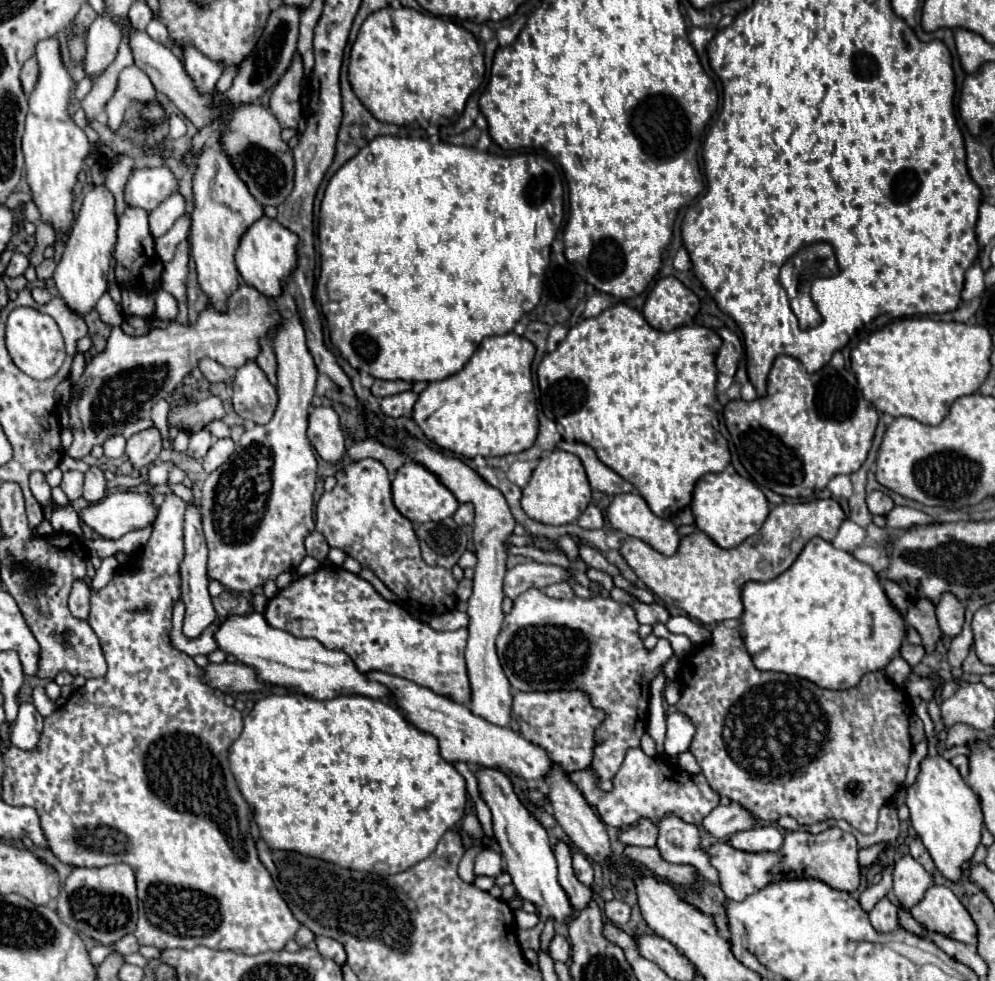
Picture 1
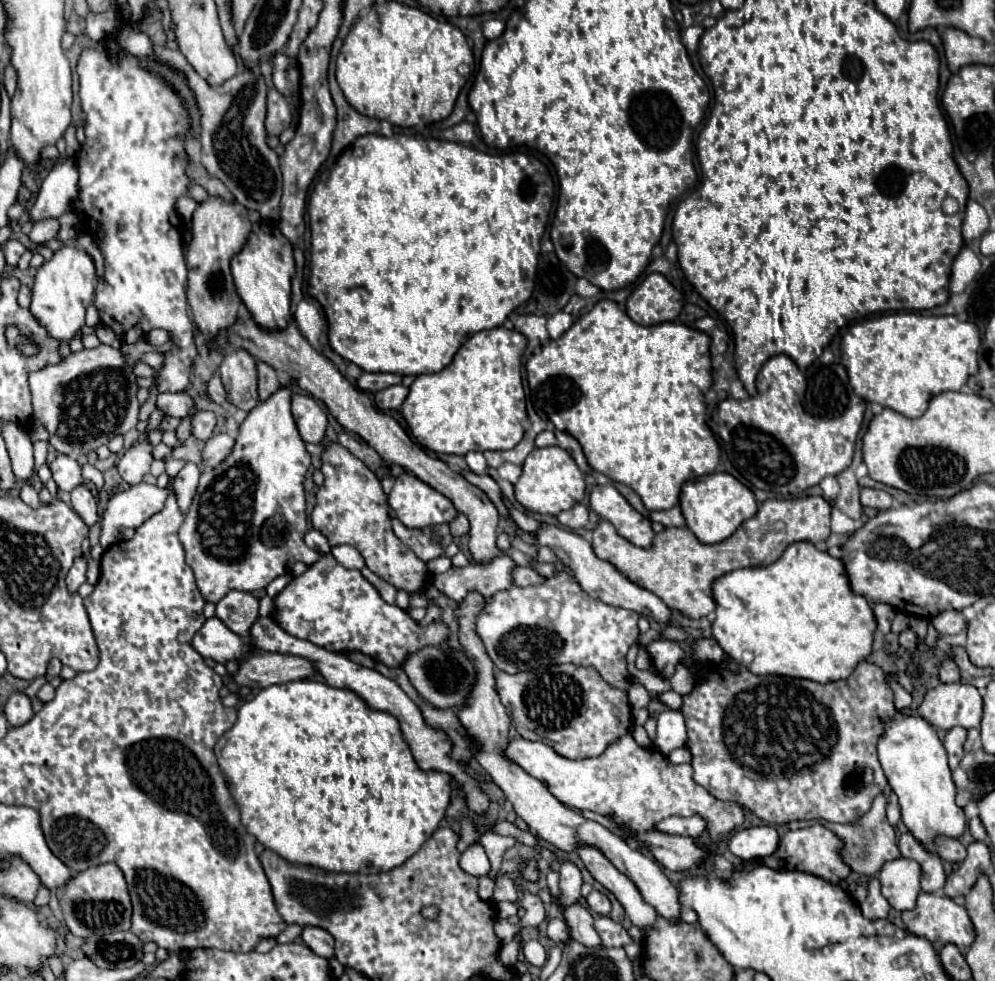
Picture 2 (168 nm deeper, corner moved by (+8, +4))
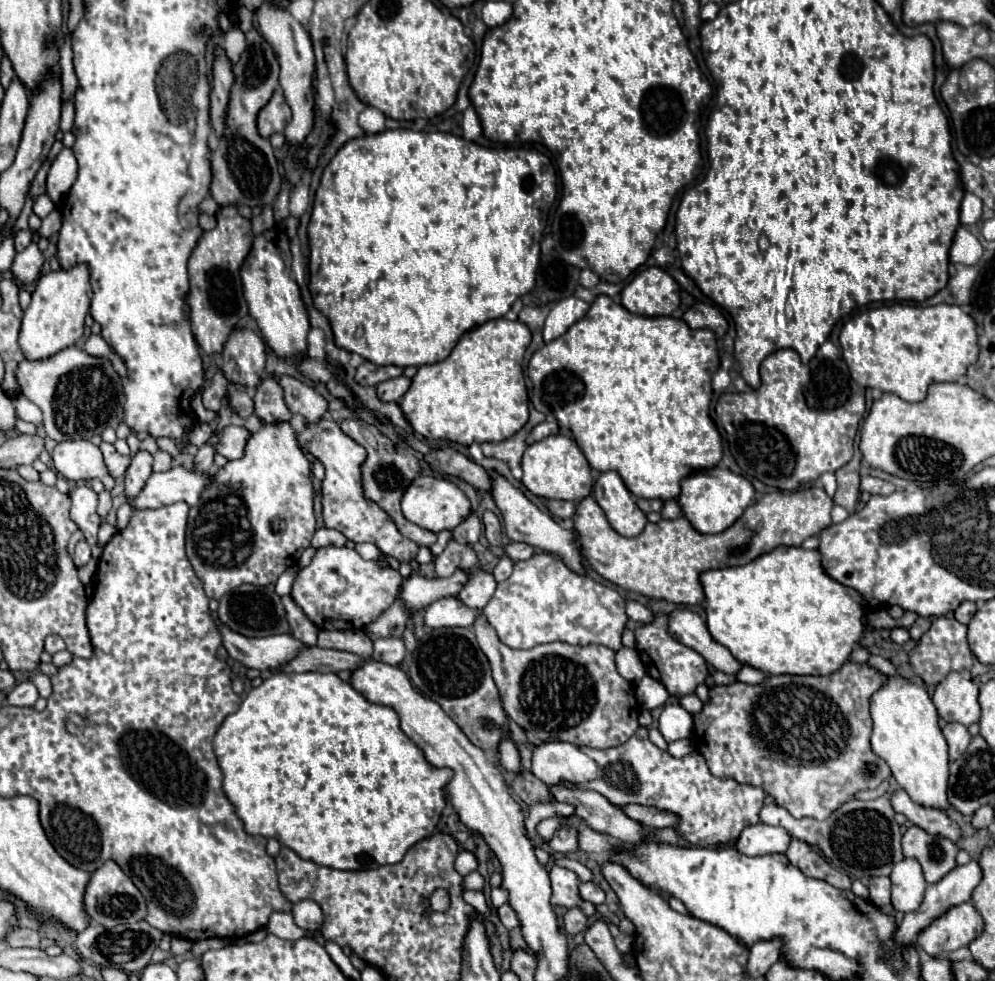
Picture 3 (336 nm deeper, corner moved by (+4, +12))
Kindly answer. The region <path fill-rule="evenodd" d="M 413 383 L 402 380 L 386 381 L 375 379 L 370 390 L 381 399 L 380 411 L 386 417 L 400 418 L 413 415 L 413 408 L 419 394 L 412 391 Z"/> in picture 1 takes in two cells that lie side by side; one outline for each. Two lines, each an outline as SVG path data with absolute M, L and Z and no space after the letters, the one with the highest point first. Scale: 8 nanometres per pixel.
M375 379L370 390L372 394L379 399L388 396L401 394L401 392L412 391L413 383L403 382L402 380L386 381Z
M413 391L401 392L401 394L381 399L379 408L381 413L386 415L386 417L395 419L401 416L411 417L418 398L419 394L415 394Z

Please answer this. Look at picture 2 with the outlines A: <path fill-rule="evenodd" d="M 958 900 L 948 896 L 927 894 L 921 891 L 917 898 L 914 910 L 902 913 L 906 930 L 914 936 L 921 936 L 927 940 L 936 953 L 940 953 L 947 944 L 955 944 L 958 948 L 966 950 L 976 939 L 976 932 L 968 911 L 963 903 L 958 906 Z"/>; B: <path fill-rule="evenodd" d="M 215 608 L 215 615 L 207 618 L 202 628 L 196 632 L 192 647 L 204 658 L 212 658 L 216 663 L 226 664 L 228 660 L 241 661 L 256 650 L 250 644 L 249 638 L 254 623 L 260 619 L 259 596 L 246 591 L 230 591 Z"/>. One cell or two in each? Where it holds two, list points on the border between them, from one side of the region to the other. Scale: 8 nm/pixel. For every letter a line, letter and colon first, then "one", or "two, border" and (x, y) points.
A: one
B: two, border (214, 615), (229, 629), (248, 639)

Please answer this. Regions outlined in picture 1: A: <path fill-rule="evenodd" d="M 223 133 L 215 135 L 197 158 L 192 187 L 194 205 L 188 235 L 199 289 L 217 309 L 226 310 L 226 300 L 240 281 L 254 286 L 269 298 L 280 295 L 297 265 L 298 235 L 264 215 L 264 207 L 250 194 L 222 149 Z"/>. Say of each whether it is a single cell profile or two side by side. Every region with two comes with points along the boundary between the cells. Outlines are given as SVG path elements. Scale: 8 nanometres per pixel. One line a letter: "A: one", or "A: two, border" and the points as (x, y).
A: two, border (263, 215), (238, 240), (234, 252), (234, 263), (241, 280)

